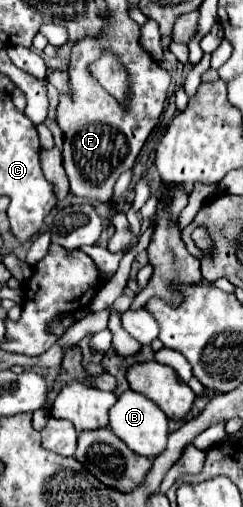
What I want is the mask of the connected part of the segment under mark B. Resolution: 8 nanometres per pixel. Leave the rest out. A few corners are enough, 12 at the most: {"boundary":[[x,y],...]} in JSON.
{"boundary":[[123,392],[109,426],[133,452],[165,450],[169,418],[153,400]]}

